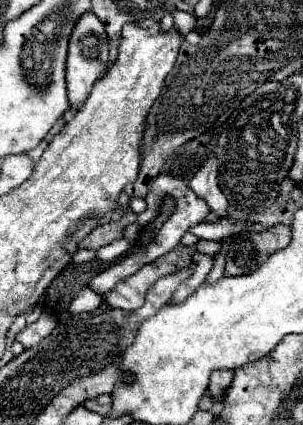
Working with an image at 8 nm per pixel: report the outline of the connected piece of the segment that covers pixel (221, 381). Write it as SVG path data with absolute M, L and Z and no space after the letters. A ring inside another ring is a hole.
M213 371L209 379L211 395L223 395L233 381L233 371Z

